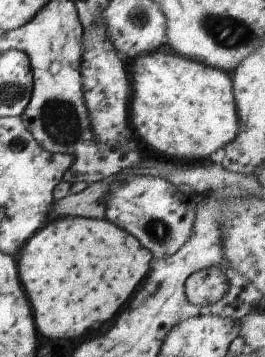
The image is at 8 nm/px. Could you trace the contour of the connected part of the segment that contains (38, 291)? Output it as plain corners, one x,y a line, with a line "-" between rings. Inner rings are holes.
62,216
50,219
16,253
21,285
32,303
37,331
48,339
74,339
82,337
92,323
106,323
130,301
134,291
149,274
153,253
146,249
131,233
102,219

